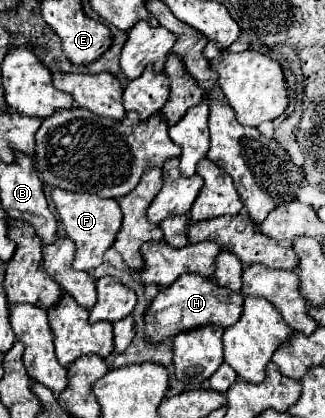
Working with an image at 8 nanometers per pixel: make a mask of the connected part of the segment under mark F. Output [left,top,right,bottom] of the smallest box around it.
[53,188,123,272]

